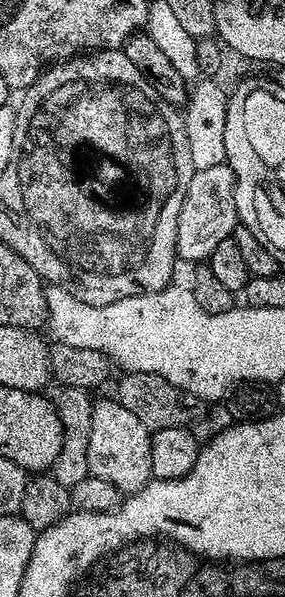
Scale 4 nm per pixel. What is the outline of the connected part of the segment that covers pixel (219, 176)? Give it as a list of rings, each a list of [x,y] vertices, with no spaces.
[[[225,163],[216,167],[195,169],[192,183],[188,183],[188,195],[184,195],[184,207],[180,207],[180,219],[176,225],[176,251],[178,261],[189,263],[209,262],[212,251],[232,236],[240,222],[236,211],[236,175]]]

